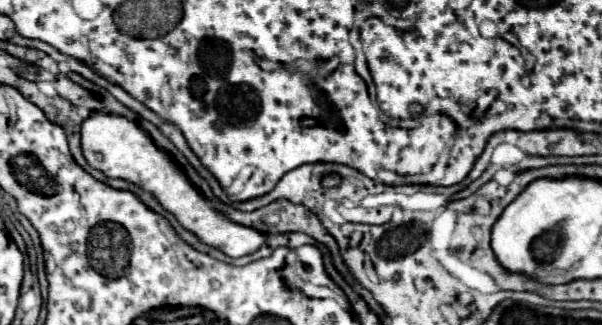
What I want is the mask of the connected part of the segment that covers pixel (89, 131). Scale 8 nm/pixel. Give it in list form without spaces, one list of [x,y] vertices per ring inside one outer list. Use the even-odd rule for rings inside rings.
[[[92,114],[82,122],[80,148],[86,162],[92,168],[104,172],[104,176],[132,182],[144,188],[146,192],[154,194],[156,200],[176,216],[180,226],[198,236],[202,244],[218,248],[220,252],[232,258],[252,254],[262,246],[264,236],[260,232],[256,232],[254,228],[234,224],[220,212],[210,208],[202,198],[202,194],[190,184],[190,180],[174,170],[172,162],[164,156],[164,152],[156,144],[152,144],[152,140],[142,132],[142,128],[136,122],[124,116]]]

